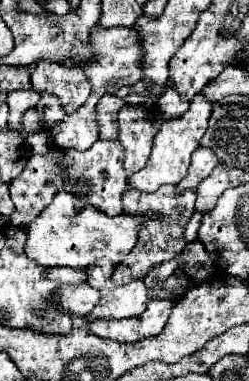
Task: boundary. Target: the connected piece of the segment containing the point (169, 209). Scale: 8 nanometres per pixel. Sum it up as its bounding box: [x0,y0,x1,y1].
[112,186,195,286]

